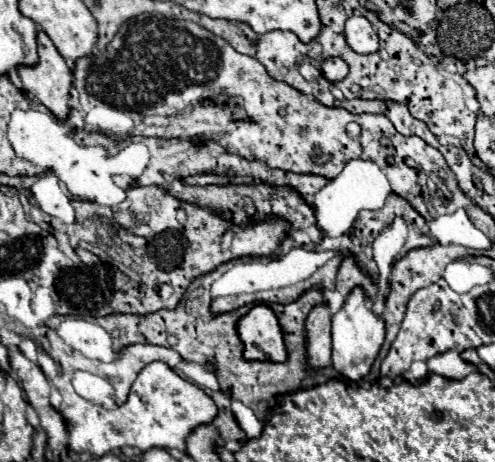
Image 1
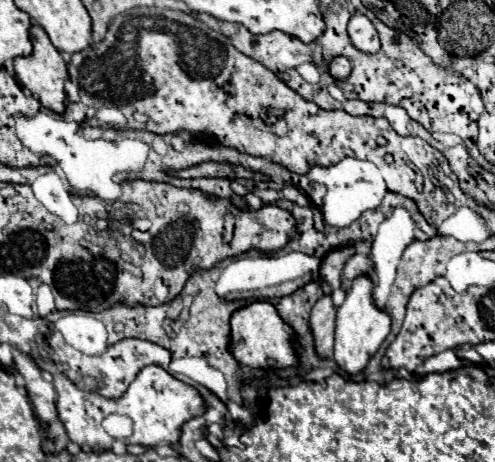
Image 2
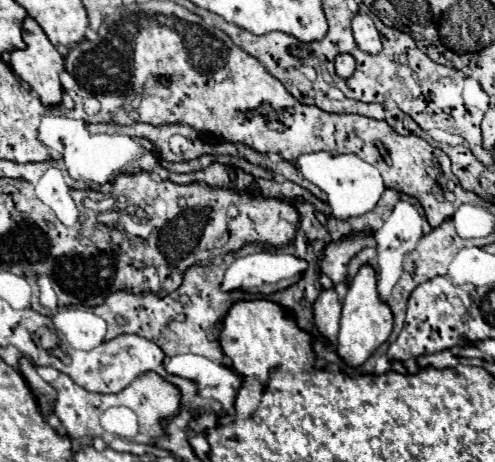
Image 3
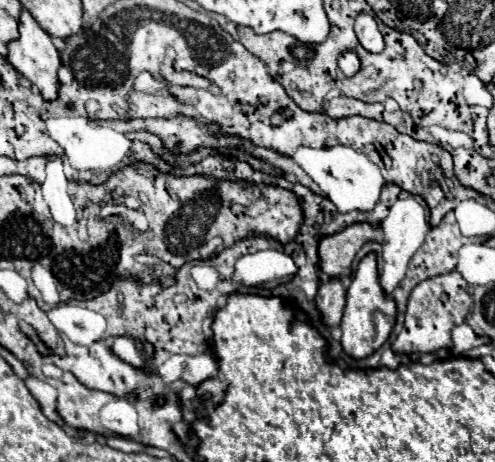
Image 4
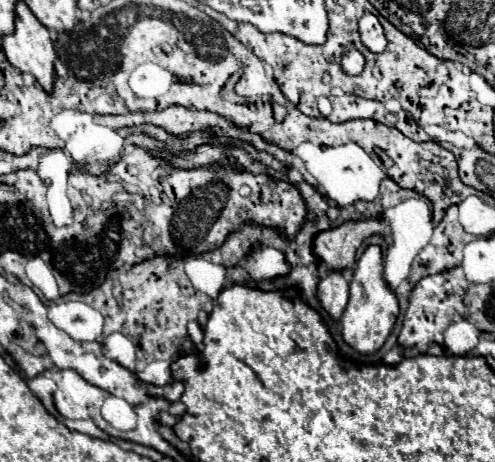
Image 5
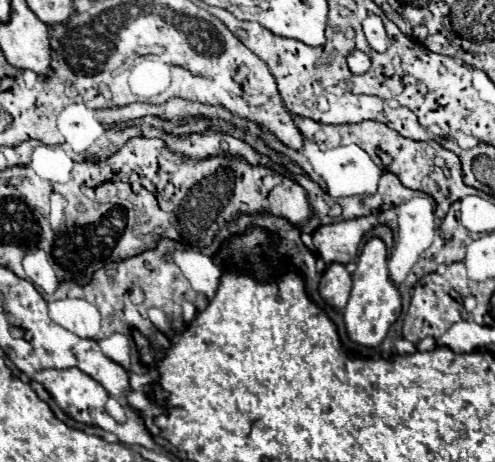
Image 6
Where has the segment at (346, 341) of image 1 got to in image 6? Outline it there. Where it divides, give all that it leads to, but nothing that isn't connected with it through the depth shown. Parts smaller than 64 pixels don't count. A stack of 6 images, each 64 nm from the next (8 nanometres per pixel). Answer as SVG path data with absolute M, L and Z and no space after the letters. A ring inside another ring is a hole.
M372 238L366 242L356 272L352 274L352 294L344 308L344 324L348 338L360 346L376 348L386 338L390 326L396 322L402 310L402 300L398 288L392 284L386 268L386 246L380 238Z

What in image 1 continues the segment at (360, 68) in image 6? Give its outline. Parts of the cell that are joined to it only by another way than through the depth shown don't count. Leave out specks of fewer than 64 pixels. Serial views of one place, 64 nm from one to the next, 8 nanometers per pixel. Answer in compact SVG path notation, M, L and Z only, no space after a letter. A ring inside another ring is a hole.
M328 58L322 62L320 66L320 74L328 80L328 82L338 82L344 80L348 74L348 64L344 64L344 60L340 58Z

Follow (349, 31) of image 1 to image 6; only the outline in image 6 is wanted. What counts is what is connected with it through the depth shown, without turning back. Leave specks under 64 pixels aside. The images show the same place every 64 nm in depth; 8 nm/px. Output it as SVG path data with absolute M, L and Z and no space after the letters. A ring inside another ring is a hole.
M368 14L362 20L362 28L364 28L364 36L366 36L370 48L376 50L376 52L386 52L386 48L388 48L388 36L386 36L382 20L376 14Z

